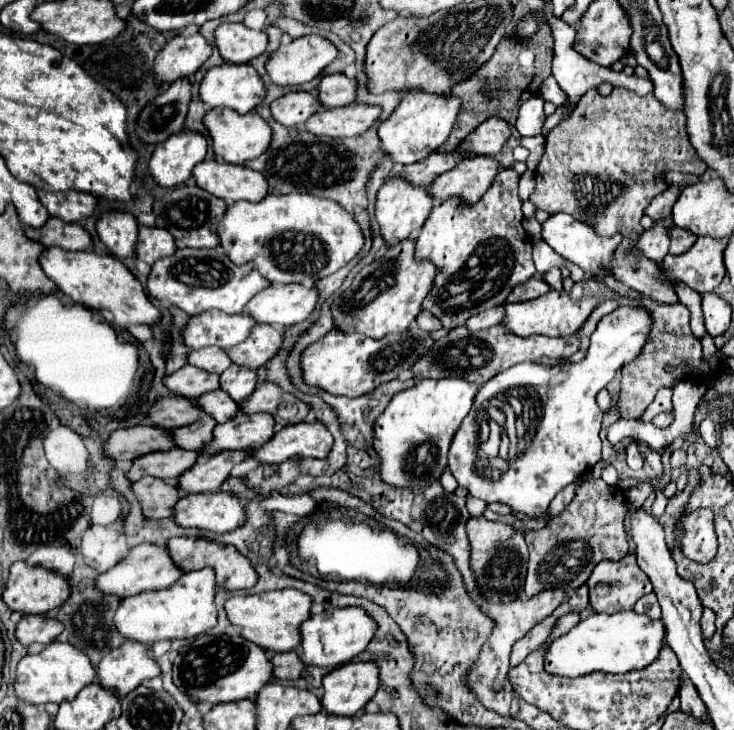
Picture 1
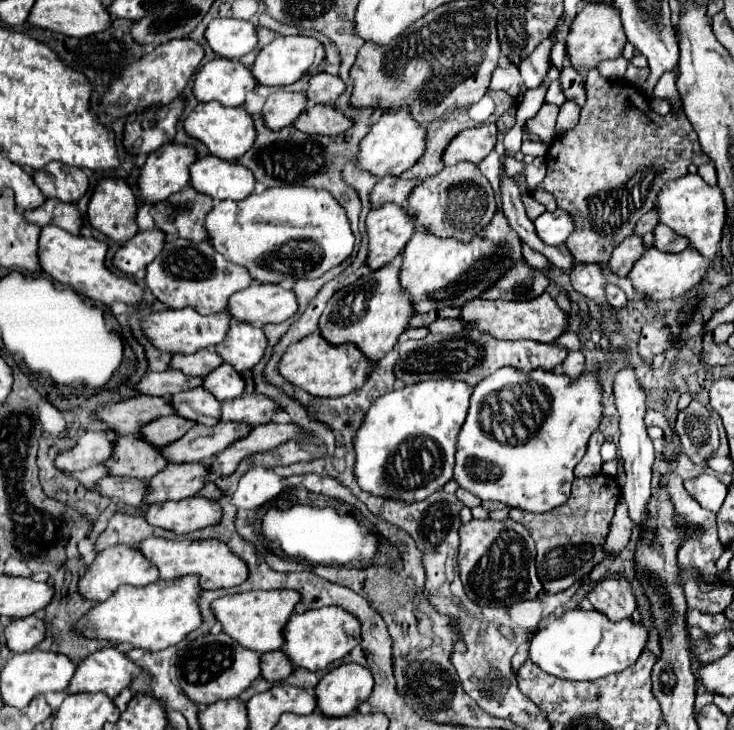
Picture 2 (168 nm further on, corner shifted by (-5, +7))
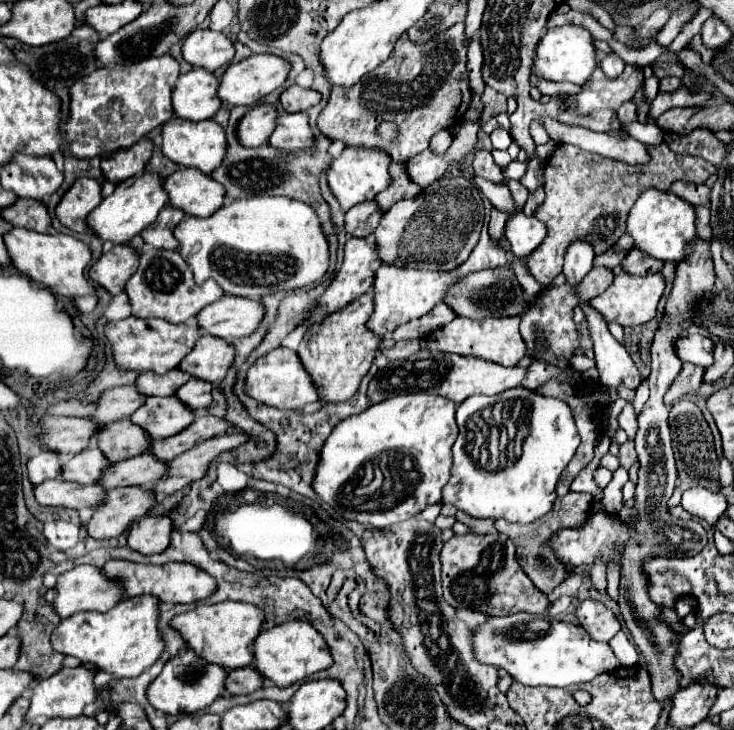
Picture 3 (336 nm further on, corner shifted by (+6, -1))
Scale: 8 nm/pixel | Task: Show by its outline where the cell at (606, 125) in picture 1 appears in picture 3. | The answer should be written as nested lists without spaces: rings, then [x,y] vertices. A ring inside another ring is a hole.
[[[665,143],[659,147],[649,147],[649,155],[649,165],[631,167],[613,159],[603,159],[599,165],[599,157],[589,157],[589,153],[579,147],[557,147],[553,157],[543,163],[545,201],[535,211],[535,217],[547,225],[547,237],[543,239],[541,247],[537,247],[537,251],[527,257],[527,267],[537,283],[543,287],[551,285],[551,281],[563,269],[565,249],[575,239],[587,239],[595,253],[607,251],[625,233],[625,219],[641,191],[647,191],[649,187],[667,191],[675,179],[699,185],[715,173],[715,165],[707,163],[703,157],[675,155]]]

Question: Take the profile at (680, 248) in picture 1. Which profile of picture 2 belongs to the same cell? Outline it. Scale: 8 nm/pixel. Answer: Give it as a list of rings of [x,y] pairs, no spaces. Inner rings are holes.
[[[658,225],[654,229],[654,245],[664,253],[680,253],[688,247],[688,239],[680,239],[680,235],[674,235],[674,231],[668,231],[668,227]]]

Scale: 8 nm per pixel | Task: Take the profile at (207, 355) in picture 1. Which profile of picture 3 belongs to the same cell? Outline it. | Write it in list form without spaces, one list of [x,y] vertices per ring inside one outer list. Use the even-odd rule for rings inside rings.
[[[175,369],[175,371],[169,371],[165,375],[157,375],[157,373],[151,373],[151,371],[145,371],[145,373],[139,373],[137,375],[137,381],[135,381],[135,387],[137,391],[141,391],[143,395],[151,397],[151,395],[161,395],[161,397],[169,397],[173,395],[185,381],[189,381],[191,377],[185,375],[183,371]]]

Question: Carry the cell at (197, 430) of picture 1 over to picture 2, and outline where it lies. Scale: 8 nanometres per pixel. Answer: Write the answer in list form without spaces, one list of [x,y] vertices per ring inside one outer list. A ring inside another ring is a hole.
[[[170,415],[170,417],[160,417],[160,419],[154,419],[152,423],[148,423],[142,429],[142,435],[150,443],[164,447],[168,443],[174,443],[182,435],[186,435],[192,425],[196,425],[196,423],[188,423],[188,419],[180,419],[180,415]]]

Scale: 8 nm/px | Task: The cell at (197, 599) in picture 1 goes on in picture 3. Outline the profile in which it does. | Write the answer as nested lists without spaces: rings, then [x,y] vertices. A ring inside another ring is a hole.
[[[151,595],[121,599],[105,613],[89,611],[63,619],[51,633],[51,645],[57,653],[73,655],[81,663],[95,665],[97,671],[111,673],[115,679],[141,675],[163,653],[163,641],[157,631],[159,603]]]

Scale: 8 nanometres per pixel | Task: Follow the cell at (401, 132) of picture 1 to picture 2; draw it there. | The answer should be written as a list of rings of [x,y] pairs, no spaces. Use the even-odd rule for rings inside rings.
[[[396,107],[382,113],[382,117],[370,127],[368,135],[360,143],[358,153],[358,167],[370,171],[378,179],[386,175],[402,175],[406,169],[410,169],[426,147],[426,127],[422,123],[416,123],[414,115],[410,113],[410,107]]]

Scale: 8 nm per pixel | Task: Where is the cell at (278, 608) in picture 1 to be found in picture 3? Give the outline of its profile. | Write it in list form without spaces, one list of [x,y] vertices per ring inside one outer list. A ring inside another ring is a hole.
[[[225,601],[217,605],[197,605],[187,613],[175,615],[173,621],[169,621],[169,627],[173,627],[181,635],[185,645],[195,651],[197,657],[233,671],[239,667],[249,667],[253,663],[251,645],[261,631],[261,623],[263,611],[259,611],[255,605]]]

